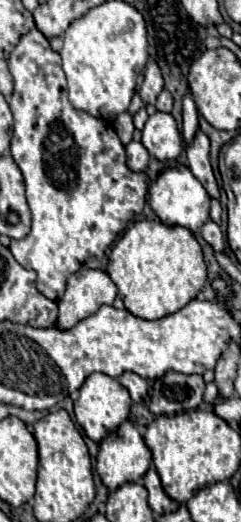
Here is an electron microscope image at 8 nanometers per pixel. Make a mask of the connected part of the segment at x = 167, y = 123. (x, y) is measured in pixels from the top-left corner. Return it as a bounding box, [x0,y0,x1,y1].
[142,111,182,161]

